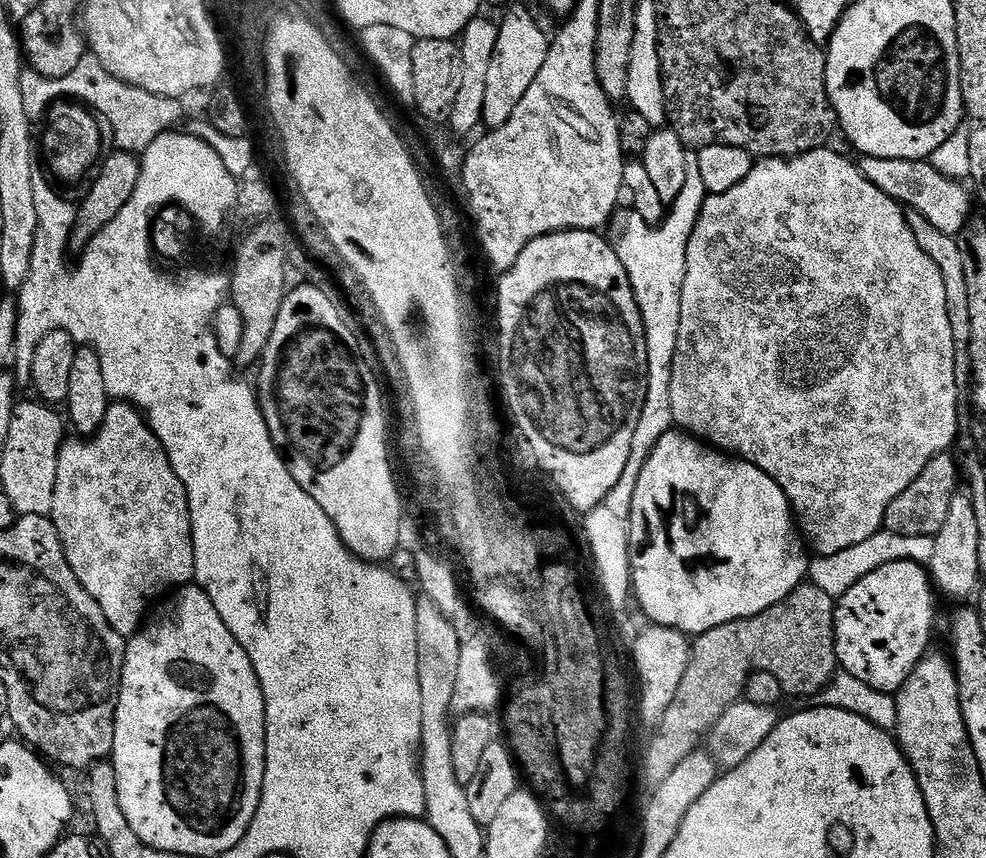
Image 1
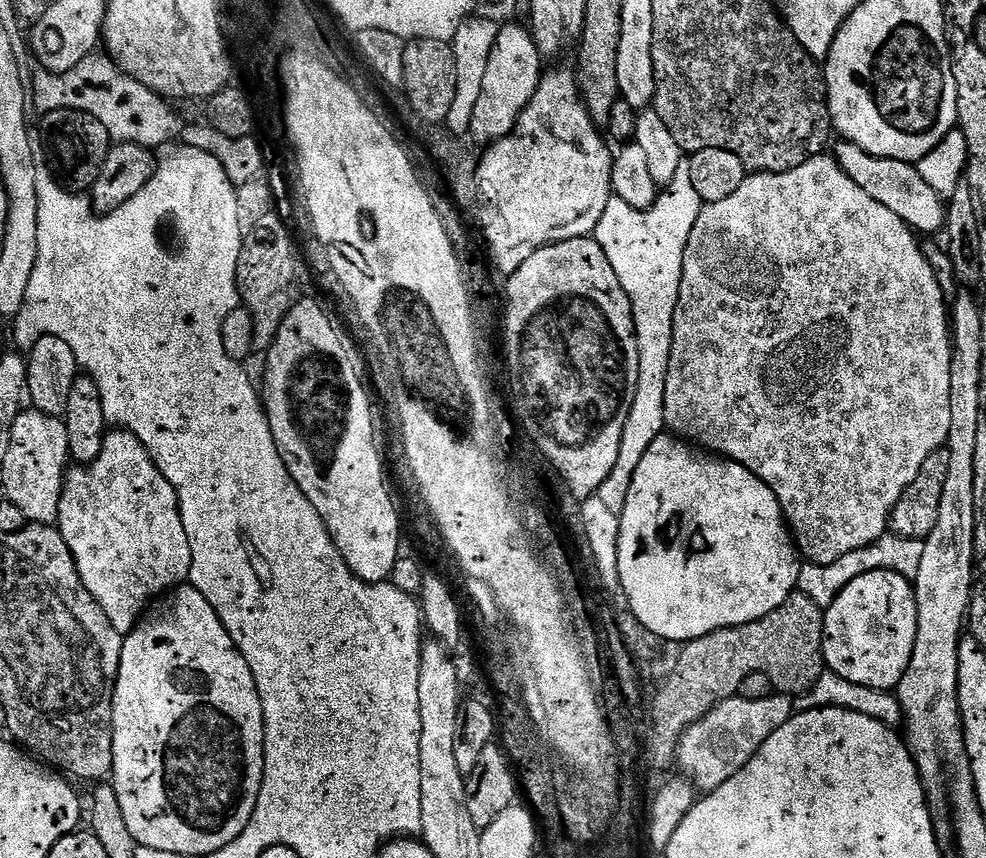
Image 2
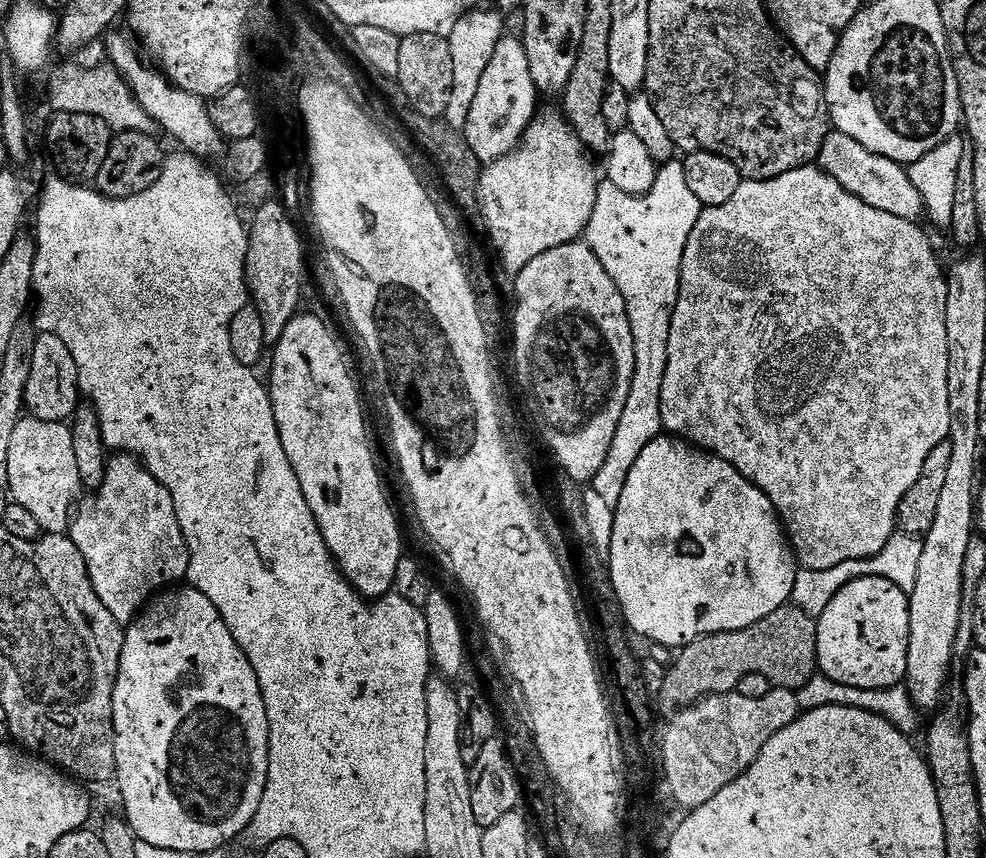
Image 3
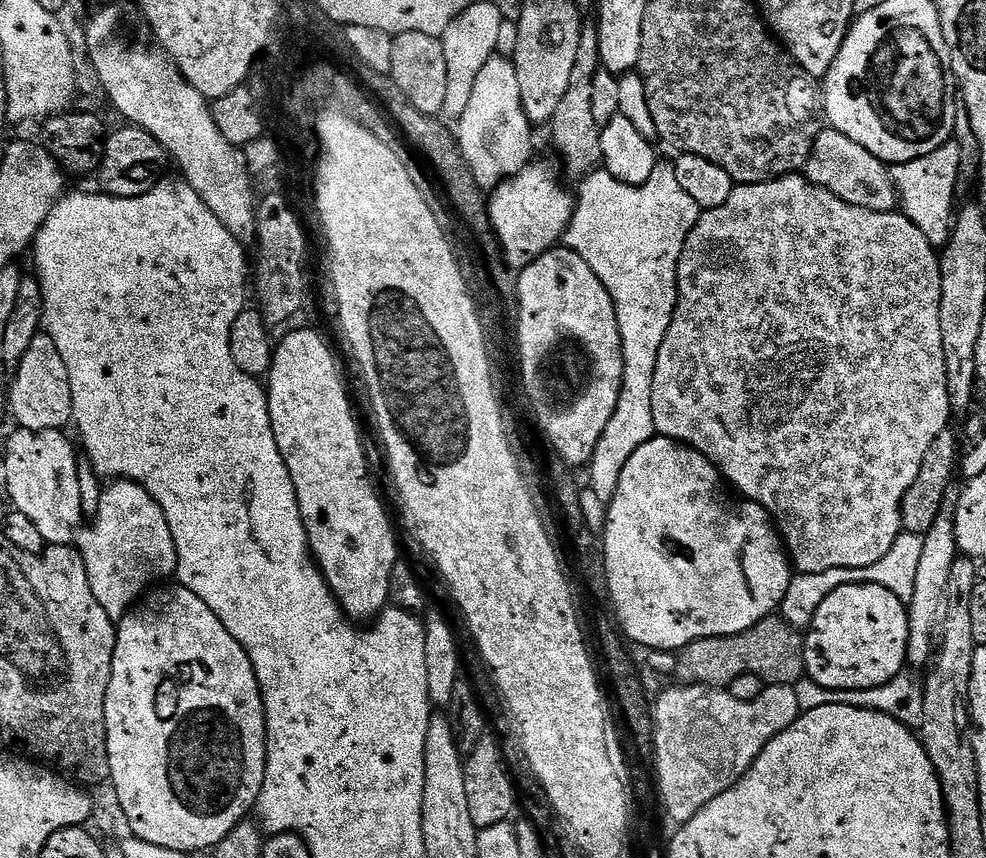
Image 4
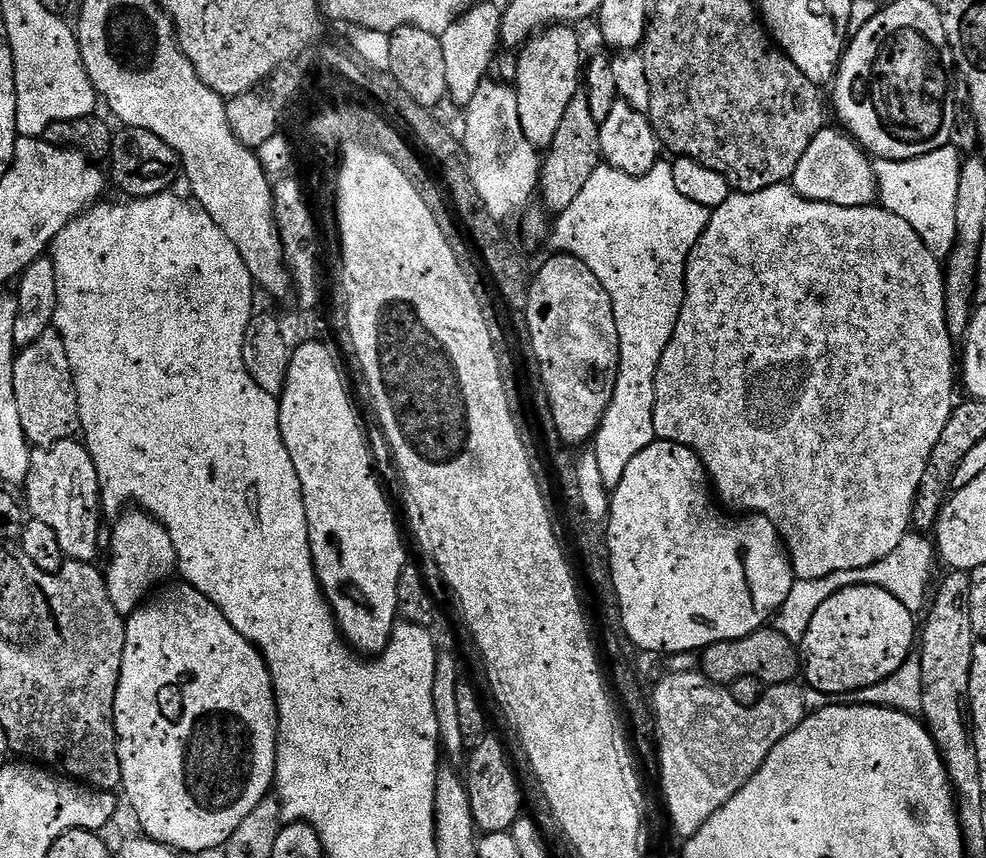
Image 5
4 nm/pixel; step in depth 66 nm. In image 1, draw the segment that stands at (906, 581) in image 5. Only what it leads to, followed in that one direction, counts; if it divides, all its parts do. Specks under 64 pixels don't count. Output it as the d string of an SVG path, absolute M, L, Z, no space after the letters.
M878 531L866 542L858 542L858 546L850 546L850 550L842 550L833 556L822 556L813 559L808 566L807 579L833 598L845 596L866 574L878 570L882 566L911 561L921 566L927 565L930 554L934 554L934 539L931 536L922 538L906 538L893 532Z

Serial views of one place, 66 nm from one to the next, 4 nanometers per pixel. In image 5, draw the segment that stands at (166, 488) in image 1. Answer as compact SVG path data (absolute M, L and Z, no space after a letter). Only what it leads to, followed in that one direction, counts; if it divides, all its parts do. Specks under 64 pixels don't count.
M143 510L135 511L117 518L116 525L112 528L112 541L108 544L108 552L112 557L108 560L108 572L106 568L103 573L110 602L114 602L116 611L121 614L131 613L157 585L164 582L159 580L164 580L171 572L177 571L174 544L170 542L163 524Z

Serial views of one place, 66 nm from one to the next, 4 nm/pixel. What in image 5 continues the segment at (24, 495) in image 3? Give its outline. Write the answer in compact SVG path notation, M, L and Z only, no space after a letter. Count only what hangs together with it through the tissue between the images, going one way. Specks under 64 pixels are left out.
M64 438L55 446L47 450L40 450L31 457L29 474L26 483L28 490L28 504L32 507L31 515L37 520L46 522L50 530L60 543L65 557L69 560L83 560L85 562L95 561L96 556L96 531L100 528L100 483L98 474L94 470L94 462L90 458L87 448L83 443L72 441L72 438Z

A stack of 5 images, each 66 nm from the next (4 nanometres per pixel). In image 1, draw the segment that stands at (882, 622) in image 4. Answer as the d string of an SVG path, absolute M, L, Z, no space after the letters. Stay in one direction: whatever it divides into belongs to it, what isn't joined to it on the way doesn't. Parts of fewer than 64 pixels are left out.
M911 561L902 563L894 563L890 566L882 566L878 570L874 570L870 574L866 574L866 578L862 578L857 582L845 596L839 597L836 606L836 663L845 672L849 672L858 682L866 682L866 686L870 686L879 692L895 694L899 692L901 686L906 682L906 678L916 668L918 653L916 653L916 644L924 644L932 636L932 627L936 624L936 600L932 597L934 593L934 585L925 569L919 564Z

